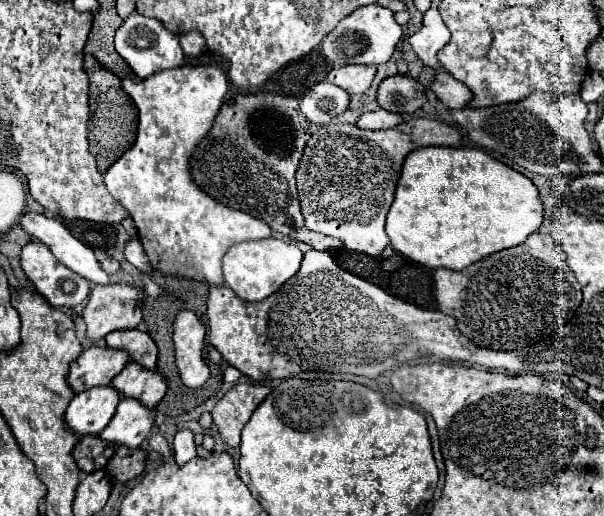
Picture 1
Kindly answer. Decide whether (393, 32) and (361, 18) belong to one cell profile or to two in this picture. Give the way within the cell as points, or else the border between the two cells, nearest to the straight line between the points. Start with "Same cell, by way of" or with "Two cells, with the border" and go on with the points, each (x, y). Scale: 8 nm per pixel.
Same cell, by way of (374, 28)

